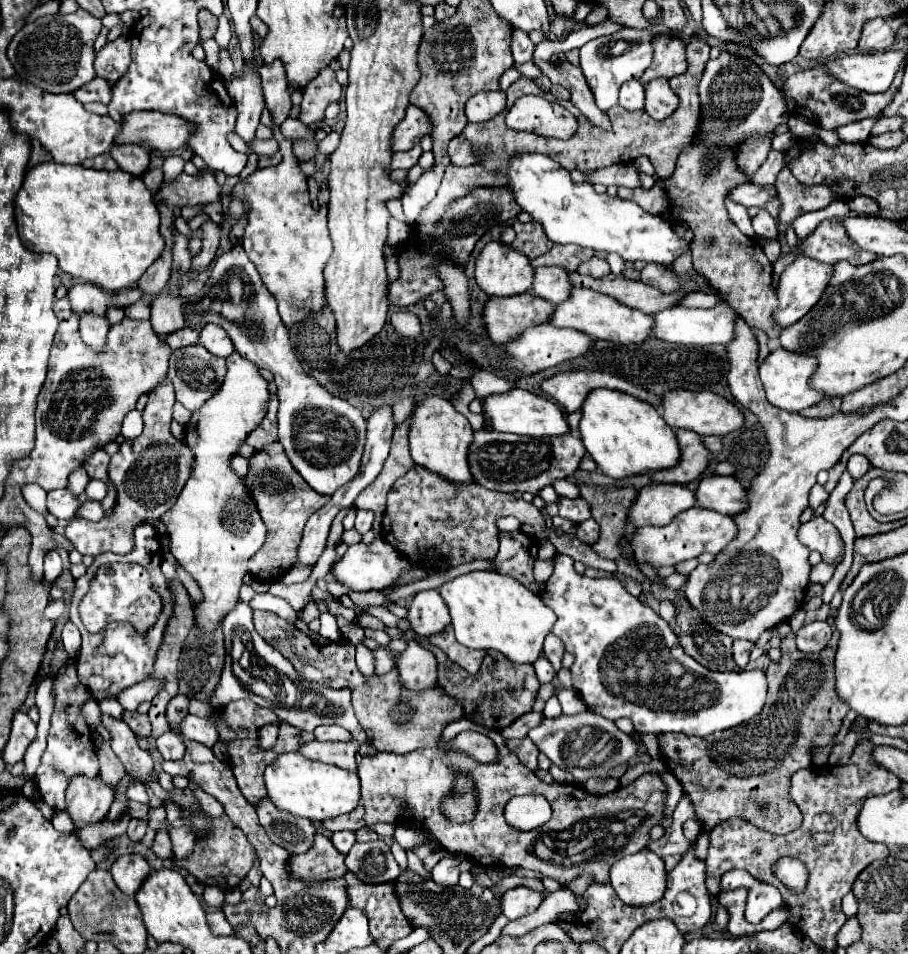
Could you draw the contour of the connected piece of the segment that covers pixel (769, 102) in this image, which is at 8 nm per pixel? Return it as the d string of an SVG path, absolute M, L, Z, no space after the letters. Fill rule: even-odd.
M721 51L717 59L707 63L699 83L701 97L701 125L693 145L685 147L687 153L679 161L679 169L671 179L657 179L653 189L619 189L621 199L635 201L641 209L663 219L687 221L693 235L693 267L703 275L715 293L739 311L751 329L763 329L769 339L779 339L783 327L773 321L777 309L777 293L771 287L773 265L765 257L761 245L747 235L739 233L735 223L729 221L725 209L727 191L745 183L743 171L735 163L735 145L747 137L765 135L779 125L787 123L787 99L781 89L761 71L761 67L745 57ZM705 239L713 239L713 247L705 247Z

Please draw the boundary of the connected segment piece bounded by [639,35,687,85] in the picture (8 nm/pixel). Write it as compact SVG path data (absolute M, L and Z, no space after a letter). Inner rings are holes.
M661 35L655 41L655 59L651 67L639 79L643 85L657 77L671 79L675 75L683 75L687 71L687 57L685 57L685 43L673 35Z

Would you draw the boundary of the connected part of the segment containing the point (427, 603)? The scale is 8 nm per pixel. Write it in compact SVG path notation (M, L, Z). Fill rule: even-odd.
M437 589L417 593L409 607L407 619L409 619L411 627L415 629L415 633L423 635L423 637L439 633L451 623L447 605L441 599Z

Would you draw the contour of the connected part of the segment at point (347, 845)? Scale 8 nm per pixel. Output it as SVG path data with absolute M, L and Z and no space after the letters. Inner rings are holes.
M337 831L337 833L333 833L331 841L345 855L353 847L353 843L355 843L355 833L353 831Z

